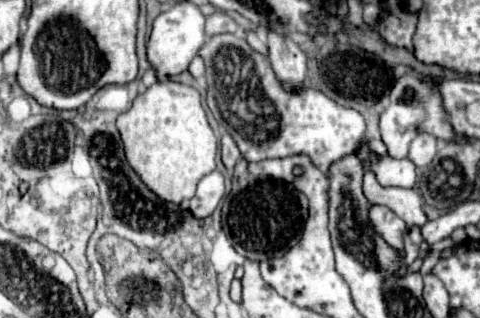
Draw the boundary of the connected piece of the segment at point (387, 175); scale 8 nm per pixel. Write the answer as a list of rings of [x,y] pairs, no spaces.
[[[366,141],[358,149],[358,159],[370,163],[370,171],[376,175],[382,187],[412,189],[416,185],[416,165],[410,159],[394,159],[390,155],[370,153],[366,157]]]

